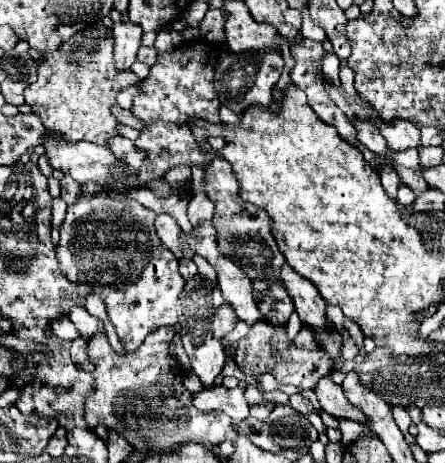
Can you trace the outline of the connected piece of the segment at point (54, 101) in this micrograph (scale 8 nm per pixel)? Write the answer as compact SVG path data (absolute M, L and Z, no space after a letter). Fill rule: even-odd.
M89 26L71 36L53 52L39 52L39 78L35 84L25 88L25 102L31 104L33 112L41 116L43 124L51 130L61 130L69 140L87 140L99 146L107 146L109 138L117 136L119 120L113 116L111 108L119 90L135 85L139 78L133 70L117 72L113 68L113 34L107 26Z

